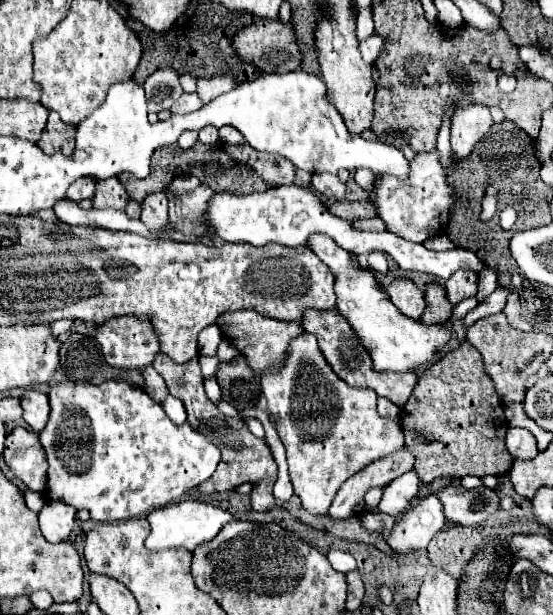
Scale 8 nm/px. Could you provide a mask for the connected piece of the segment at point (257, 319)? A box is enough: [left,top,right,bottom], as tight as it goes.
[216,310,304,376]

